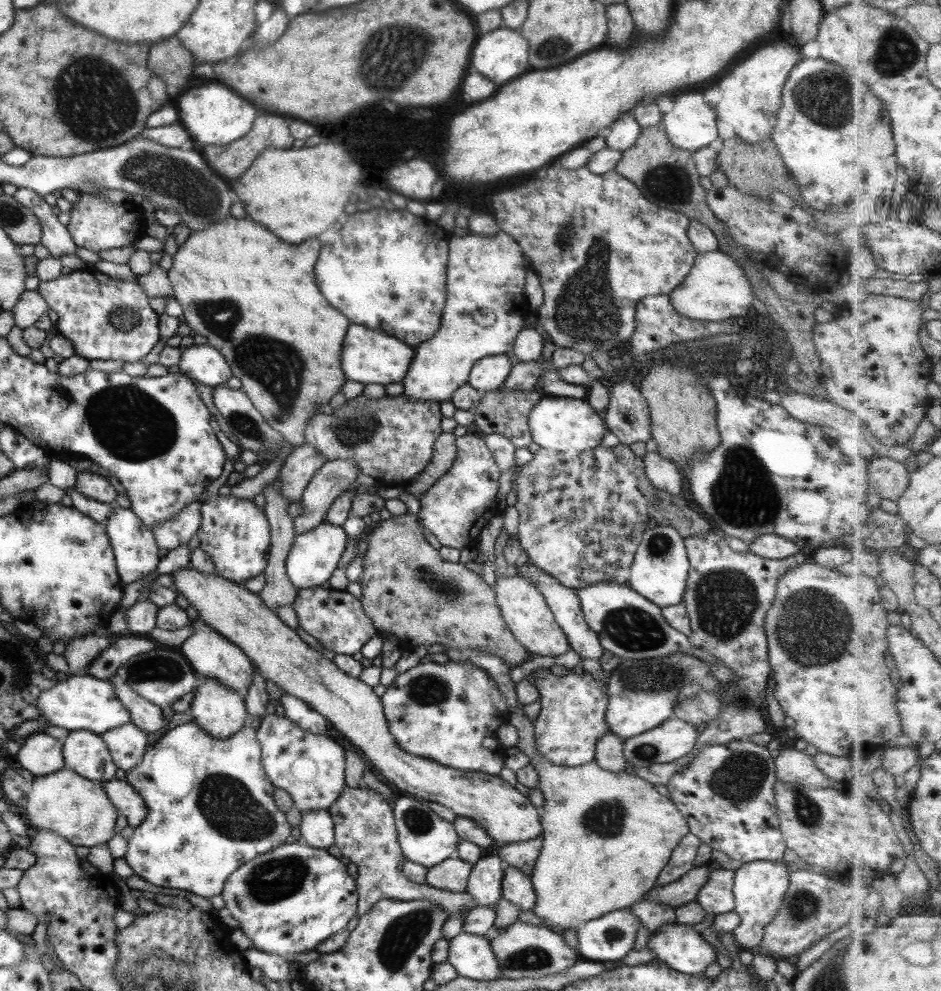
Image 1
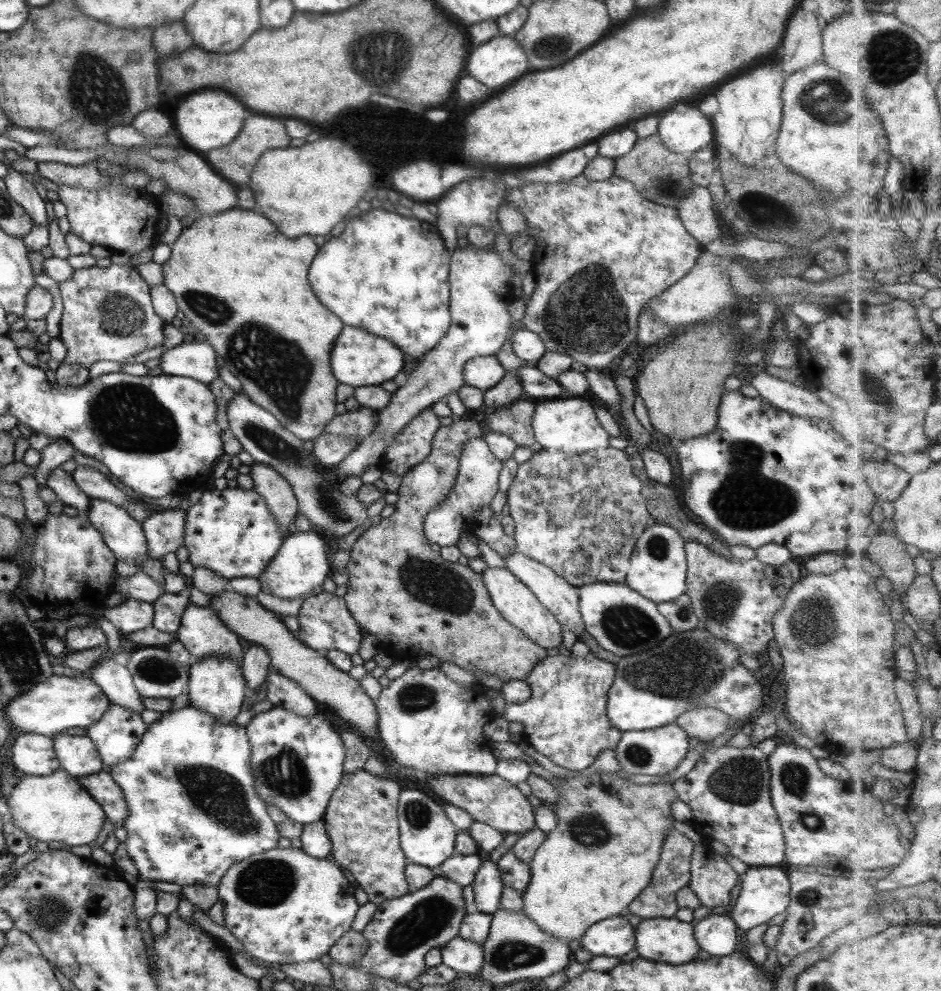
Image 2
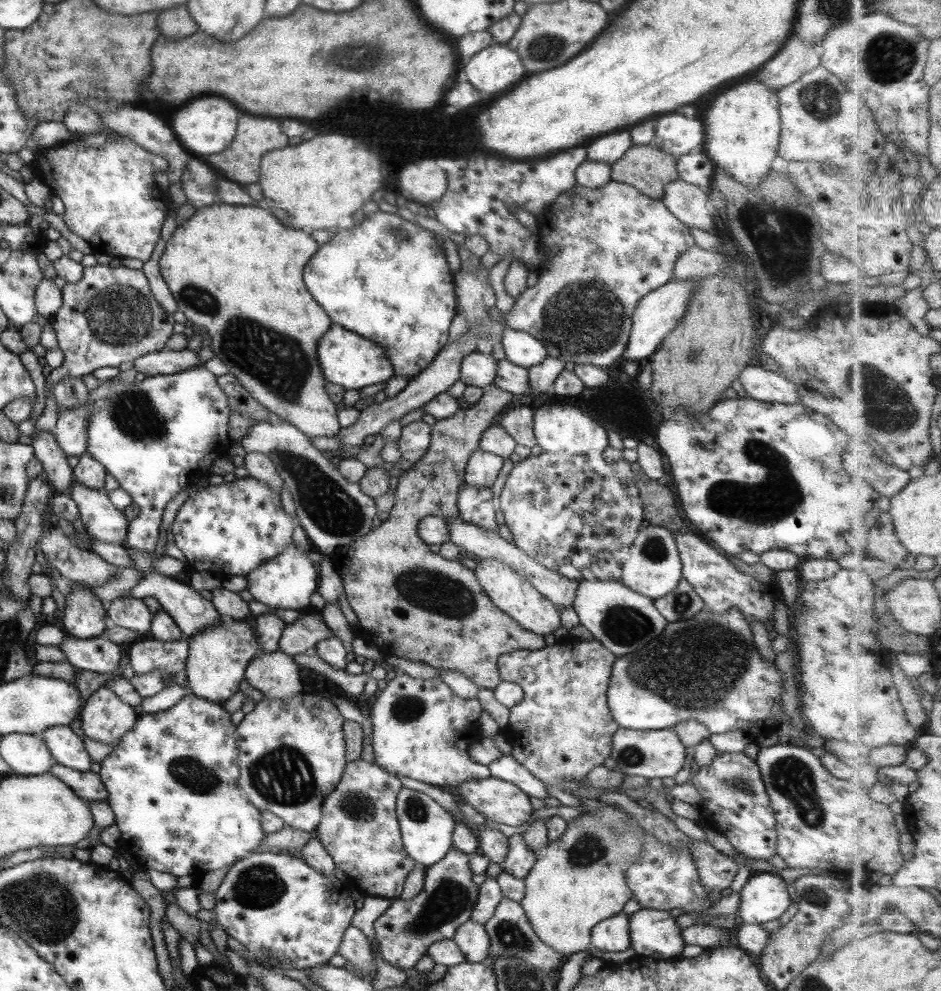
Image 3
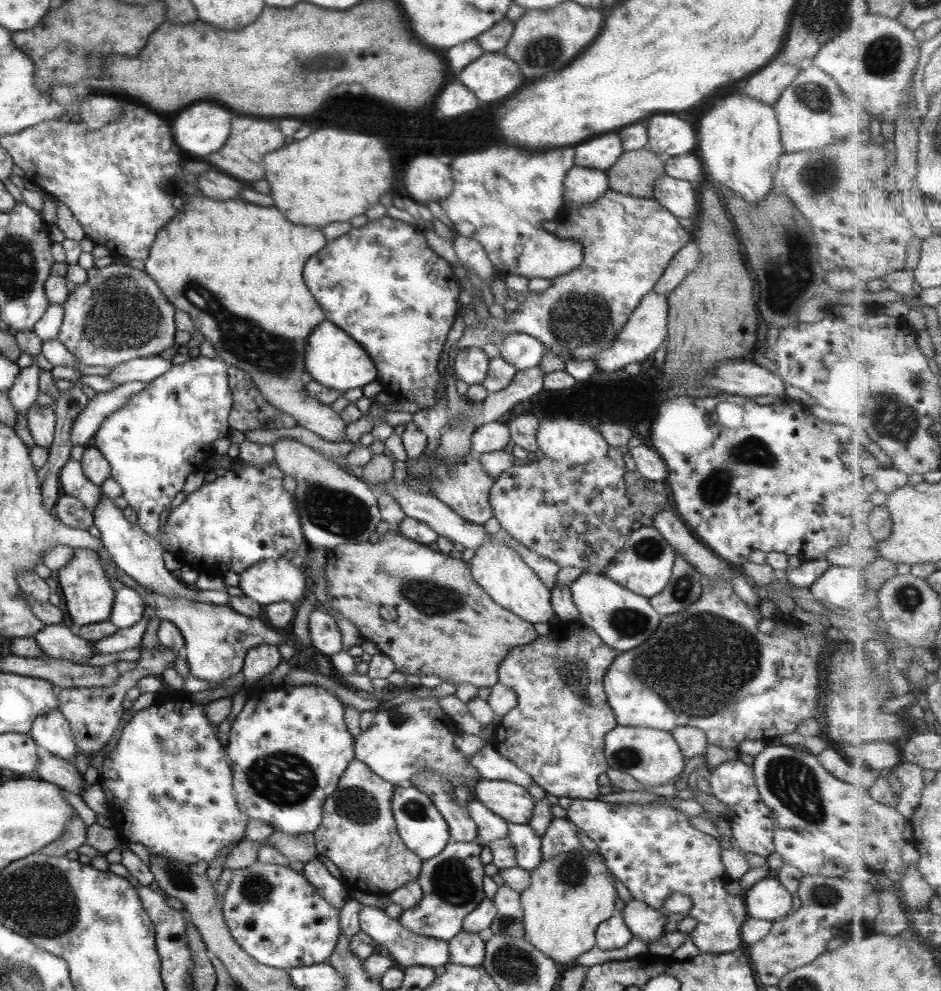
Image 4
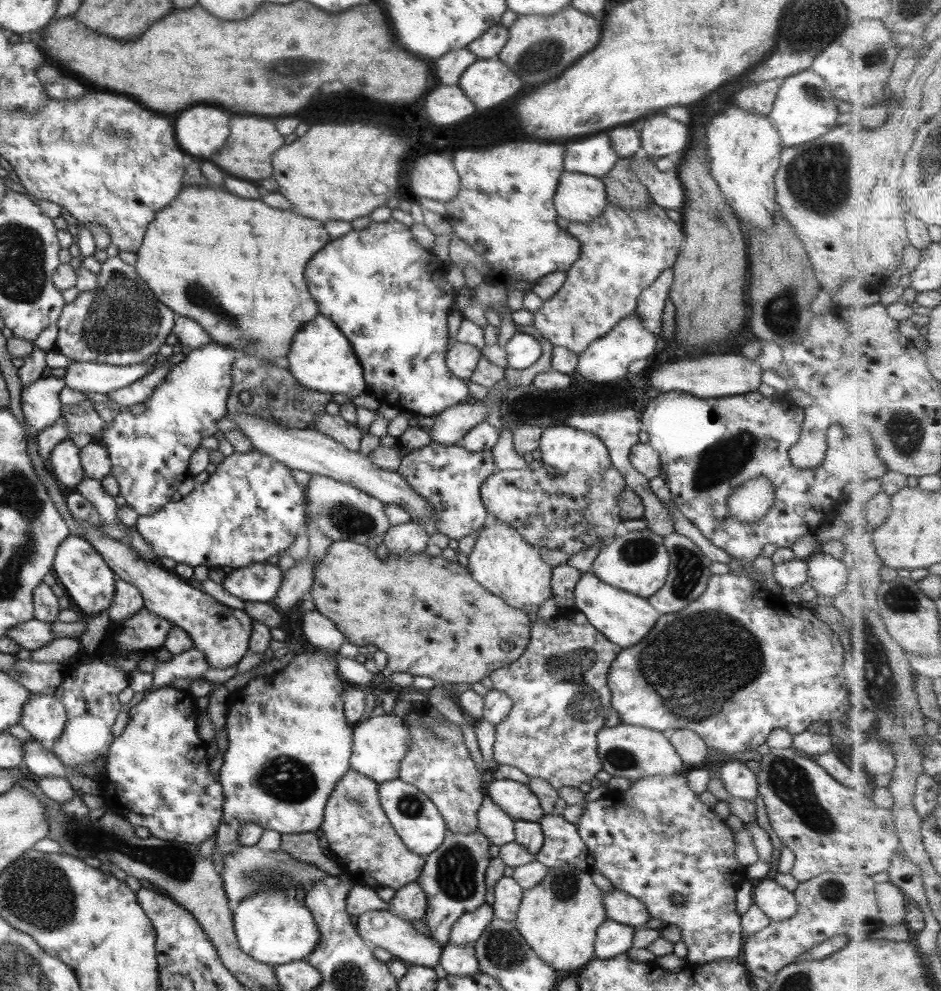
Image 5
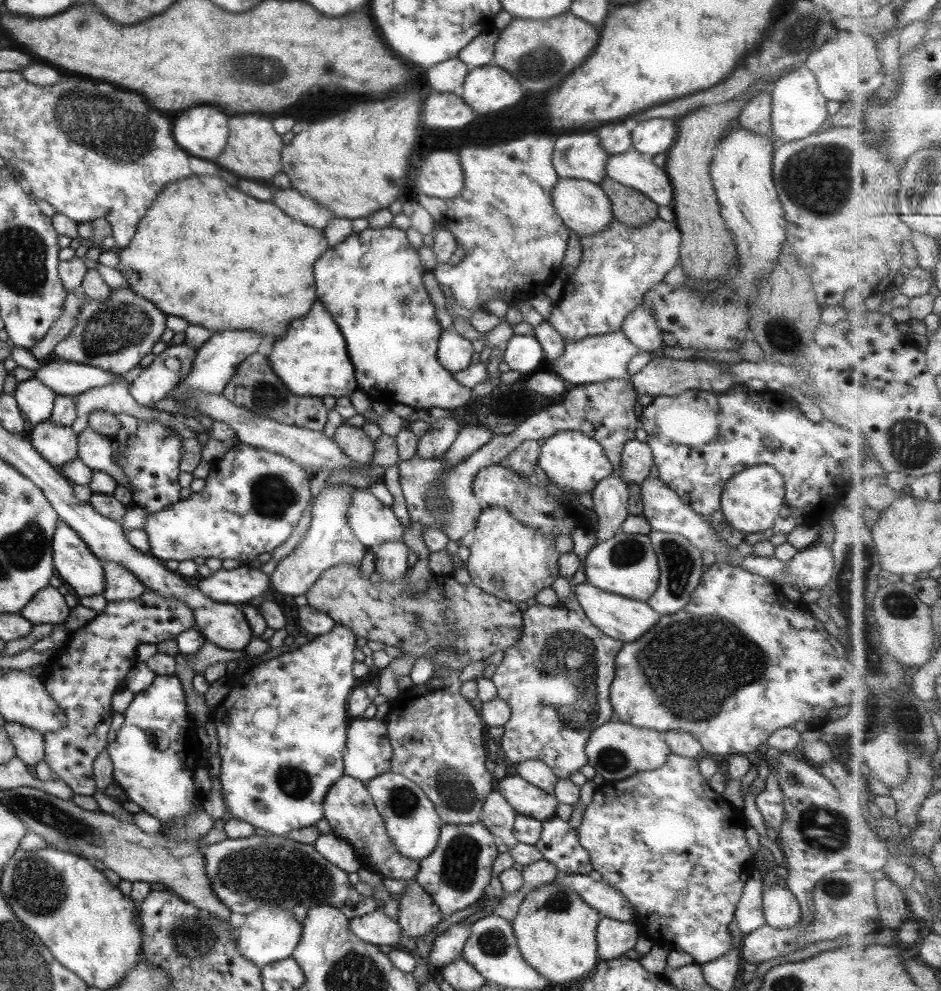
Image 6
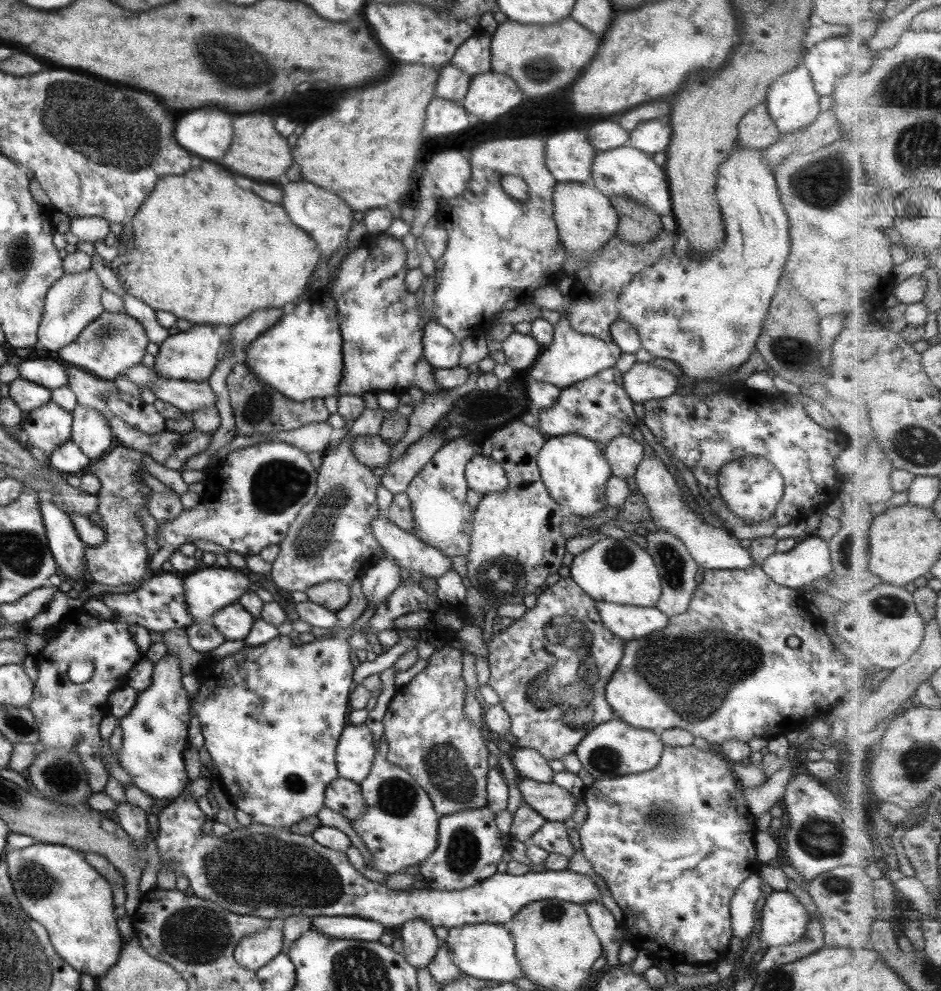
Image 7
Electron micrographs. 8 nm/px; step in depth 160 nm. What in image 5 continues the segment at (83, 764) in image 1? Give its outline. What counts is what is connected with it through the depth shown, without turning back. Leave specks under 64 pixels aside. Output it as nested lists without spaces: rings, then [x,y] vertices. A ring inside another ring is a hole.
[[[29,694],[21,706],[18,724],[37,742],[50,745],[59,738],[66,715],[59,699],[51,694]]]

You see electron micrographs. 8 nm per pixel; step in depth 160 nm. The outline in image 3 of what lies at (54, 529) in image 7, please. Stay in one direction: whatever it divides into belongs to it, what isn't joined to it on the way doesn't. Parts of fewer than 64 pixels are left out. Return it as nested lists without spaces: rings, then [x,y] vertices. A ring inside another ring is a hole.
[[[72,583],[71,591],[66,595],[61,617],[61,626],[65,634],[78,638],[90,639],[102,634],[105,628],[106,612],[101,602],[91,593],[91,587],[83,586],[81,583]]]

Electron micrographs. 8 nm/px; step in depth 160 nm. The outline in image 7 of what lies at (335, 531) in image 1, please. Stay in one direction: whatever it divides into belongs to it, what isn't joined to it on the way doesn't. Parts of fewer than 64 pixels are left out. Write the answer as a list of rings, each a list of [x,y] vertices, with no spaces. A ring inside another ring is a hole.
[[[207,567],[202,570],[186,574],[181,579],[183,587],[183,600],[186,604],[186,611],[190,616],[192,624],[201,621],[211,620],[213,613],[224,606],[233,604],[243,594],[244,590],[254,588],[249,579],[239,571],[233,571],[226,567]]]

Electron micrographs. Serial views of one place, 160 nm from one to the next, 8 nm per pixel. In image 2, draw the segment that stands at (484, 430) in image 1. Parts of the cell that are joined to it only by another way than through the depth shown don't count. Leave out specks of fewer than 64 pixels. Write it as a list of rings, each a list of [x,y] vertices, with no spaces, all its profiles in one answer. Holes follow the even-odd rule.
[[[518,400],[509,408],[492,411],[485,417],[485,424],[494,433],[504,434],[515,442],[516,447],[531,447],[534,443],[532,431],[533,403]]]

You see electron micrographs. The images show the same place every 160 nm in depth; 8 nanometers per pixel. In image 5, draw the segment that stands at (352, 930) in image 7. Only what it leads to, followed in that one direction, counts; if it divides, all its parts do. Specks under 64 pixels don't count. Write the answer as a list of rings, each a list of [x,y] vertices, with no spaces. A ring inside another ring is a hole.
[[[371,909],[358,915],[356,933],[367,943],[377,948],[384,948],[391,954],[391,958],[402,960],[407,965],[433,969],[442,951],[442,945],[435,942],[433,938],[417,933],[411,924],[383,909]]]

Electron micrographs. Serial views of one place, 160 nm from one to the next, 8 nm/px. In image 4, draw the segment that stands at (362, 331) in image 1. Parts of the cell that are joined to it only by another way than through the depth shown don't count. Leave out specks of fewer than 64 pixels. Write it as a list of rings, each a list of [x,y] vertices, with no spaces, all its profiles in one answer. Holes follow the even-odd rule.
[[[327,320],[319,322],[319,326],[315,326],[315,330],[311,330],[311,334],[307,336],[303,366],[307,376],[319,385],[342,393],[351,388],[362,388],[376,380],[375,366],[363,348],[347,333]]]

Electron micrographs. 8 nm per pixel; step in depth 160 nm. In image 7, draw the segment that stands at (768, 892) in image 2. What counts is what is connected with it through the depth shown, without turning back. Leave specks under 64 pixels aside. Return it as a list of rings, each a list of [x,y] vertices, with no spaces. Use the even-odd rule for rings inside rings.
[[[772,891],[764,898],[758,940],[764,946],[783,946],[802,939],[807,929],[808,912],[788,891]]]

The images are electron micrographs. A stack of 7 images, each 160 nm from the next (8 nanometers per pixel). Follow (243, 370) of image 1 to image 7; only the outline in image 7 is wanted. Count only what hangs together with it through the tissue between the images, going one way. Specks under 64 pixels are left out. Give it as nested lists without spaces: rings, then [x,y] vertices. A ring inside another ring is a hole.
[[[203,162],[203,164],[191,168],[189,172],[181,174],[181,176],[163,176],[163,178],[159,178],[159,182],[155,182],[153,192],[147,194],[143,204],[139,206],[135,216],[129,221],[127,230],[131,230],[133,233],[132,248],[123,255],[117,254],[110,262],[109,267],[121,283],[122,290],[149,306],[154,312],[161,310],[170,313],[175,318],[186,320],[192,325],[205,323],[213,326],[217,326],[217,324],[234,325],[241,322],[243,316],[247,316],[249,312],[259,310],[259,308],[267,308],[267,310],[288,309],[290,305],[295,304],[297,298],[303,296],[304,286],[313,273],[319,258],[319,251],[317,251],[315,242],[309,238],[309,235],[303,233],[298,226],[289,222],[289,218],[283,212],[281,206],[265,202],[259,196],[255,196],[253,192],[239,188],[225,168],[221,168],[217,164],[211,164],[211,162]],[[362,434],[352,440],[351,454],[359,464],[371,469],[384,466],[390,460],[391,448],[378,434]]]

